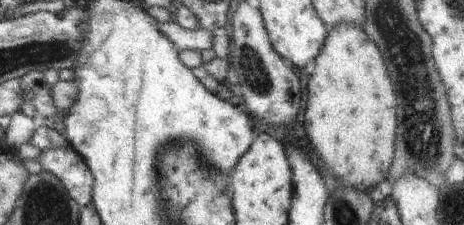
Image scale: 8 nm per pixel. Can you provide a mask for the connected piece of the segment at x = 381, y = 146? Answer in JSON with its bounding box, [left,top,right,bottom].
[305,23,397,190]

